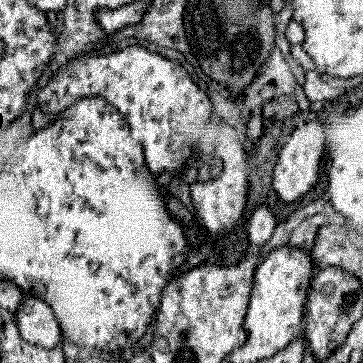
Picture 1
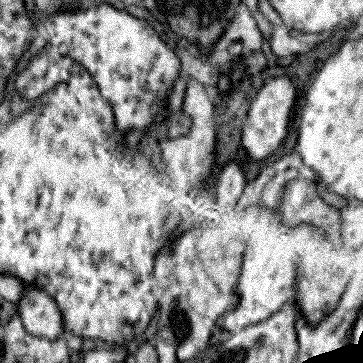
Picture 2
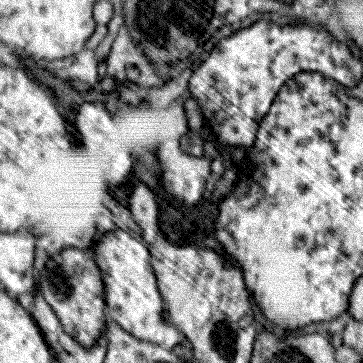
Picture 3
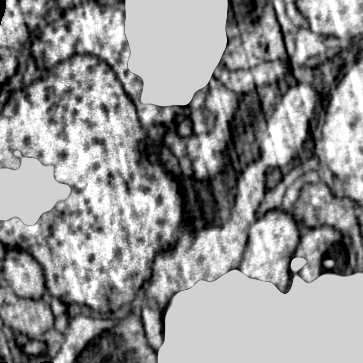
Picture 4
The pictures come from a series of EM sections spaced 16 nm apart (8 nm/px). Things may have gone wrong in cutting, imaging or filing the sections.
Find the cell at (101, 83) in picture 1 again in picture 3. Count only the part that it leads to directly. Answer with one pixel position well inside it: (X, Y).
(235, 87)

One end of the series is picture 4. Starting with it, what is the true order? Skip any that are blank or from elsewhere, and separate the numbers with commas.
4, 3, 2, 1

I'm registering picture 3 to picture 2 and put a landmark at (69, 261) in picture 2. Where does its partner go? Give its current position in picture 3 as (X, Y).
(338, 243)

